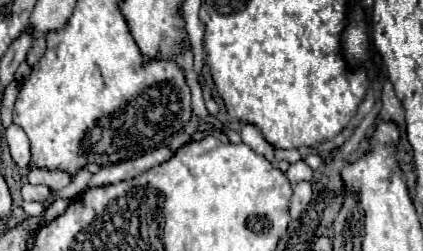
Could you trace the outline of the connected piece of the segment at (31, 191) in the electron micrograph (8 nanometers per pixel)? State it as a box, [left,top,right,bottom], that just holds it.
[20,183,50,201]

